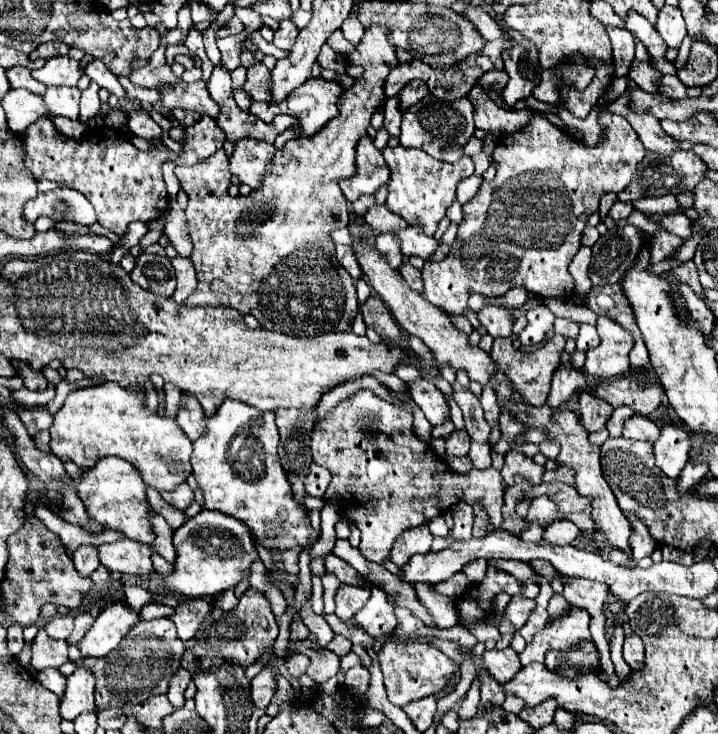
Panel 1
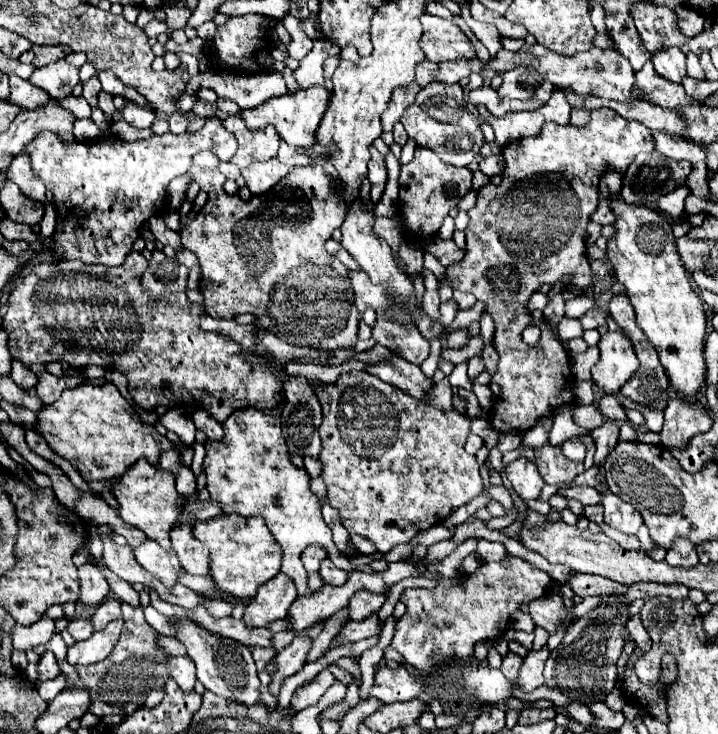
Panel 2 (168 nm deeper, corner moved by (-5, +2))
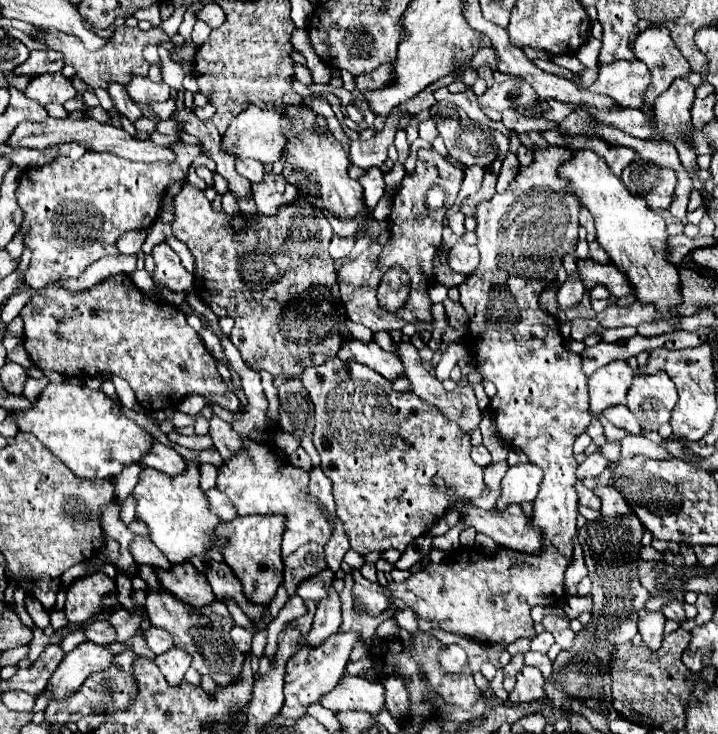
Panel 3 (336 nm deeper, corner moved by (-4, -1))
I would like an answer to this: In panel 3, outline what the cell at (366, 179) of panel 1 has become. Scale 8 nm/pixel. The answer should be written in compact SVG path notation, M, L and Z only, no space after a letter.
M371 167L361 179L359 179L361 187L363 187L363 199L365 205L369 209L373 209L377 205L377 201L383 197L385 193L385 183L383 183L383 173L377 167Z

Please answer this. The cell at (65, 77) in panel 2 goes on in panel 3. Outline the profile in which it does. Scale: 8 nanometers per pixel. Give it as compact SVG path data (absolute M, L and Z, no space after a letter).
M51 73L51 75L39 75L39 79L31 79L27 89L23 91L29 99L41 103L43 107L49 103L63 105L65 101L75 97L75 89L63 73Z

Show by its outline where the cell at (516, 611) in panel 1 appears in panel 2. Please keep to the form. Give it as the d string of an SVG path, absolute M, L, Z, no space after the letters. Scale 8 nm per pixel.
M548 592L546 596L532 600L528 604L528 610L530 610L534 624L542 626L548 634L556 632L560 618L566 614L564 604L562 604L562 596L558 592Z

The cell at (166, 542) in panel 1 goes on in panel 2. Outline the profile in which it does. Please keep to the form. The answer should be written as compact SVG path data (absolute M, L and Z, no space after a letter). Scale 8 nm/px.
M178 522L170 530L172 550L176 552L180 566L198 576L208 576L208 552L204 552L204 546L192 536L188 522Z

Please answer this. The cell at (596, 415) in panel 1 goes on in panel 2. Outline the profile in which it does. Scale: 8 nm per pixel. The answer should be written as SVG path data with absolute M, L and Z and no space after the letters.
M602 396L598 402L598 410L602 412L602 416L606 420L624 420L624 408L620 406L620 402L614 396Z

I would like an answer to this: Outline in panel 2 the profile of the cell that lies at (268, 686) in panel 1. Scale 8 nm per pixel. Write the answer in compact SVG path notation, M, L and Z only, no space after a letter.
M296 636L286 648L282 648L276 656L274 656L274 664L276 664L276 672L272 674L272 682L268 686L272 696L280 694L282 682L284 678L296 674L302 670L302 666L306 664L306 654L310 650L312 640L306 636Z

